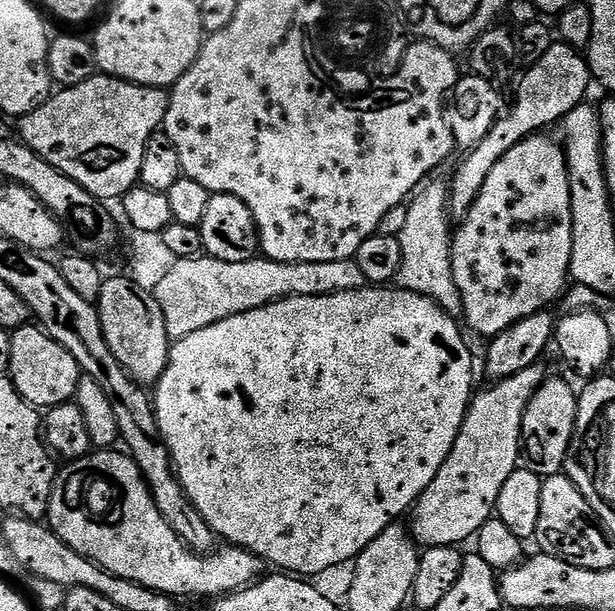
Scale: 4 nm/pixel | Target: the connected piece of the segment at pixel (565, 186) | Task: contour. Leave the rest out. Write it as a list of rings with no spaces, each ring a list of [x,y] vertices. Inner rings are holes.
[[[548,134],[527,136],[518,146],[506,150],[502,158],[486,174],[486,178],[480,184],[480,190],[476,193],[476,199],[472,201],[463,220],[459,221],[457,230],[450,240],[450,257],[452,260],[452,281],[456,283],[456,289],[460,295],[462,320],[465,325],[469,324],[478,335],[483,338],[497,336],[502,330],[514,326],[522,318],[528,318],[530,314],[547,309],[554,300],[564,292],[564,283],[570,280],[570,254],[572,253],[572,199],[570,198],[570,182],[568,181],[568,163],[564,157],[563,147],[556,144],[548,137]]]

